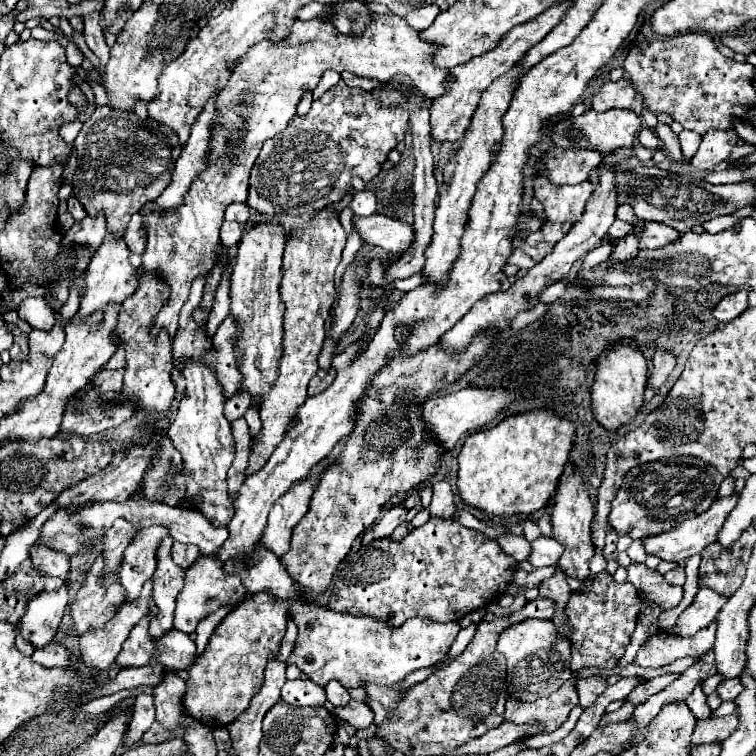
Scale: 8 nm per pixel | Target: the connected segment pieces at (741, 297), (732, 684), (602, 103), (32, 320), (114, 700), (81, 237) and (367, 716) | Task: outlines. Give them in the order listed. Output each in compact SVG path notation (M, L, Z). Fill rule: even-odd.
M735 290L719 300L719 304L713 308L713 316L719 322L731 322L747 308L747 290Z
M739 678L733 680L725 680L723 684L717 686L717 694L721 700L735 700L739 696L739 692L743 690L743 684Z
M621 78L617 82L607 82L601 86L601 90L593 96L591 108L595 112L607 112L611 108L631 108L635 98L635 88L627 78Z
M27 298L19 305L17 312L21 319L35 329L50 331L56 322L52 309L43 298Z
M140 686L132 690L118 691L112 695L101 697L81 705L79 709L91 715L100 714L108 711L120 701L126 698L137 697L141 693L152 695L152 688L149 686Z
M103 212L97 216L87 216L81 222L75 222L71 230L67 230L63 237L63 246L91 246L99 248L107 234L105 216Z
M354 699L345 707L335 708L334 713L356 729L368 728L374 720L374 713L369 706Z

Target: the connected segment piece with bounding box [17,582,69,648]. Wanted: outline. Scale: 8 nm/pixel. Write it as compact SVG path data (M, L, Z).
M67 582L59 590L41 592L33 596L33 600L27 606L27 614L17 624L23 638L29 640L35 648L47 646L57 632L67 602L69 602Z

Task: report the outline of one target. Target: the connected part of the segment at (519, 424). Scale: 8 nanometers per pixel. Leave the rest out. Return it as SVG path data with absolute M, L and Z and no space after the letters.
M545 408L509 416L493 428L469 434L459 452L459 472L457 472L459 498L467 506L479 508L491 518L519 516L519 514L529 516L535 510L545 508L553 498L559 484L559 476L563 474L563 468L569 460L569 452L573 448L573 436L575 436L575 424L569 422L567 418L559 418L553 410Z

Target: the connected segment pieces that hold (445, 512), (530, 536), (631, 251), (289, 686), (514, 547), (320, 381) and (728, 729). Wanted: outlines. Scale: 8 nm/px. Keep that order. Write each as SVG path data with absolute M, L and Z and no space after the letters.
M447 480L435 482L433 484L433 498L429 506L429 514L433 518L453 518L455 514L455 504L453 504L453 490Z
M525 520L525 522L521 522L521 528L523 528L525 538L527 538L529 542L533 542L533 540L537 540L537 538L541 536L539 526L537 526L537 522L533 522L533 520Z
M631 234L631 236L627 236L627 238L621 238L621 240L615 244L609 260L627 262L627 260L631 260L633 256L637 256L637 252L639 252L639 250L637 250L637 238L635 238L635 234Z
M293 680L283 686L281 700L291 706L323 706L327 696L313 680Z
M503 534L503 536L499 536L497 544L499 544L499 548L507 556L513 556L517 562L525 562L529 552L531 552L529 542L523 536L515 536L515 534Z
M331 368L327 370L327 372L319 372L319 374L315 374L313 378L311 378L311 382L309 382L309 396L315 396L315 394L319 394L319 392L325 392L329 386L331 386L331 380L335 378L335 374L331 372Z
M735 714L699 720L691 742L703 744L703 742L715 742L715 740L727 740L727 736L731 736L731 732L735 732L735 726L739 726L739 716L735 716Z

